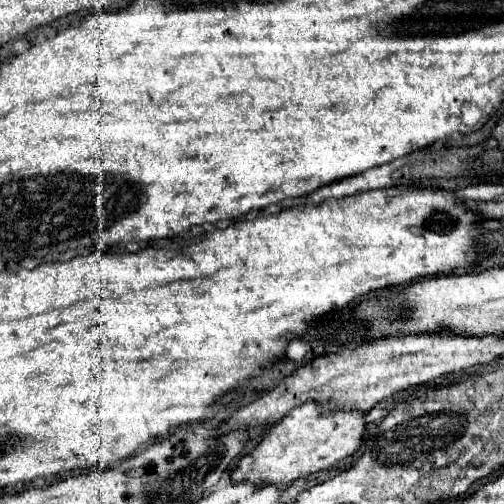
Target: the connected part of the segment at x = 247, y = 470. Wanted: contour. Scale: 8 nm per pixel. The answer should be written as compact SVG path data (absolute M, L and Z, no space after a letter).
M307 402L265 432L259 446L251 454L245 454L229 470L231 482L283 486L313 472L329 470L335 462L351 456L359 448L361 436L365 432L363 416L363 412L331 412L327 416L321 416L319 404Z

